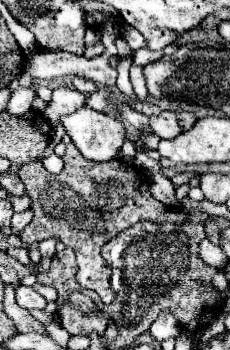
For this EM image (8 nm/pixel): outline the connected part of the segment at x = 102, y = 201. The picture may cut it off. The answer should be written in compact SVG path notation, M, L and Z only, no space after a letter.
M68 144L63 160L64 168L60 174L50 174L40 160L28 162L20 168L26 194L32 200L30 208L34 210L34 218L20 234L20 240L30 246L46 238L58 238L66 246L74 248L78 258L78 284L82 288L94 290L104 304L110 304L114 300L114 294L110 290L110 268L100 256L102 246L140 220L186 222L188 214L158 202L150 194L144 176L122 160L94 164L90 160L84 160L74 144Z

